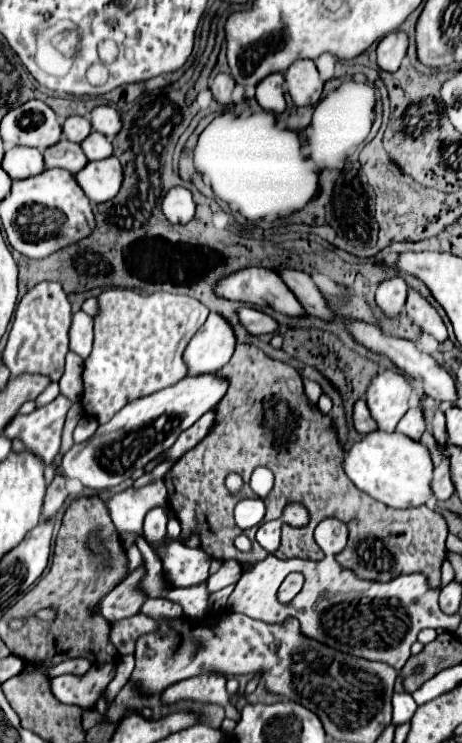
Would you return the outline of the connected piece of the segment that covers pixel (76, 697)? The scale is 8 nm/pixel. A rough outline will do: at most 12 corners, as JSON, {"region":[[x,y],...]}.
{"region":[[95,663],[85,675],[51,679],[65,705],[95,709],[115,677],[115,663]]}

